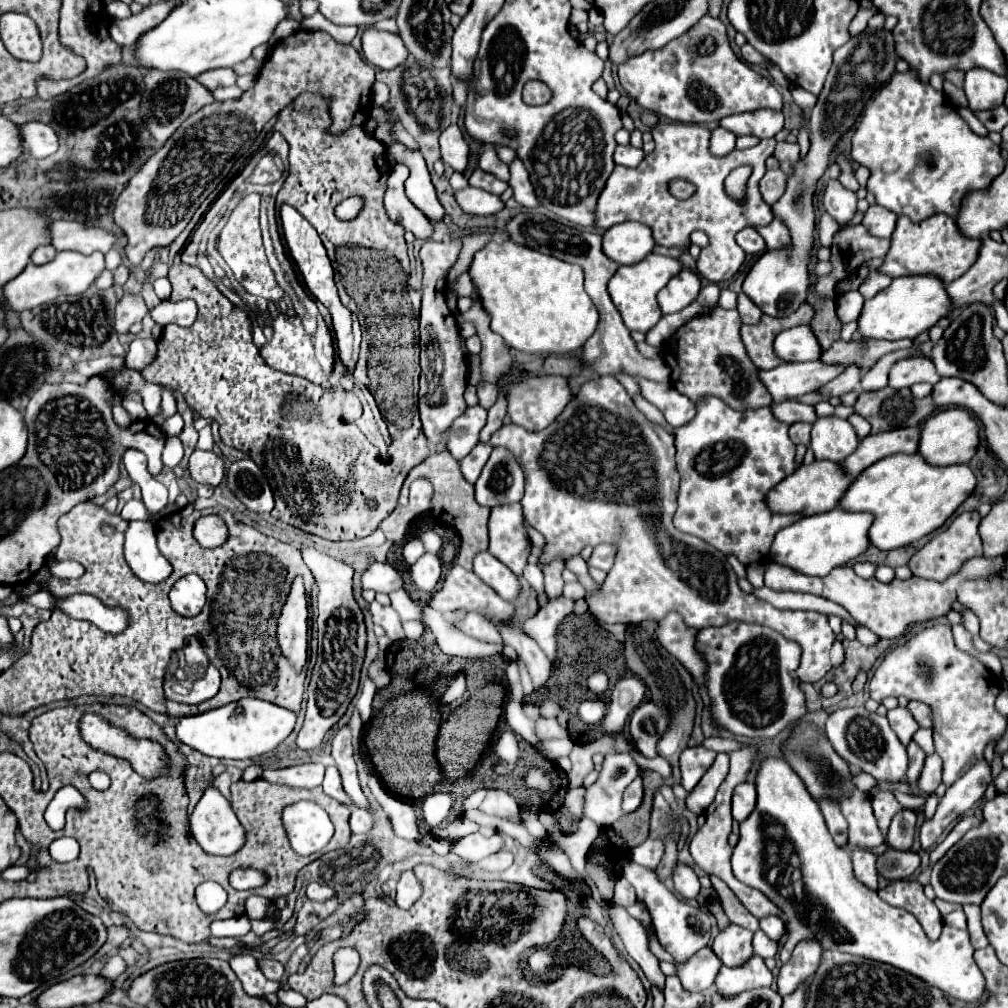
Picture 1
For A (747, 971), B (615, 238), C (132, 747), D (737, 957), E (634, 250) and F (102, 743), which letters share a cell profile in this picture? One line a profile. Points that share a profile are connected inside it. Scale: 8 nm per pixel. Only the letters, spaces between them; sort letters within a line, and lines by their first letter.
A
B E
C F
D

